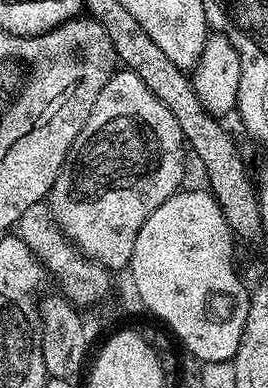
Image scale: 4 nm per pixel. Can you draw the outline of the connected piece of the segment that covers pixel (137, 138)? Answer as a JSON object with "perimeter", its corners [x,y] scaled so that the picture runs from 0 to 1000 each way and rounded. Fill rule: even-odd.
{"perimeter":[[[478,180],[425,183],[384,232],[369,232],[369,253],[354,253],[280,366],[265,366],[250,407],[175,508],[175,531],[213,585],[313,657],[388,680],[407,696],[463,693],[504,644],[504,613],[534,572],[549,572],[549,562],[563,562],[563,552],[578,552],[578,541],[679,482],[687,389],[653,294],[638,294],[627,273],[549,232],[519,191]]]}

